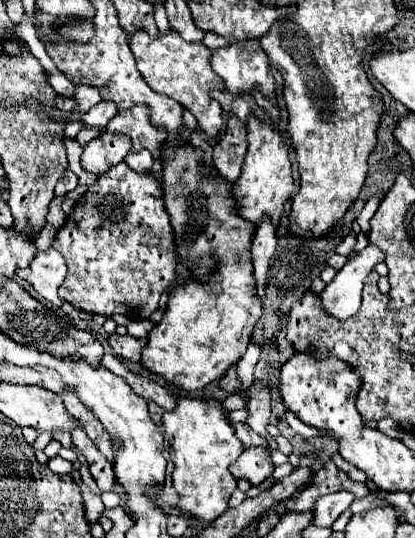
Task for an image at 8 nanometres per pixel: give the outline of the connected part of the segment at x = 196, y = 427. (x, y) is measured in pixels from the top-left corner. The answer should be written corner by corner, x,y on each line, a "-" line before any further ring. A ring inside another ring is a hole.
171,394
175,398
175,408
171,412
163,412
163,428
171,444
171,460
175,464
173,486
181,496
177,508
183,514
201,518
203,522
213,522
227,510
229,496
237,488
237,480
229,472
229,466
241,456
243,444
235,436
221,400

